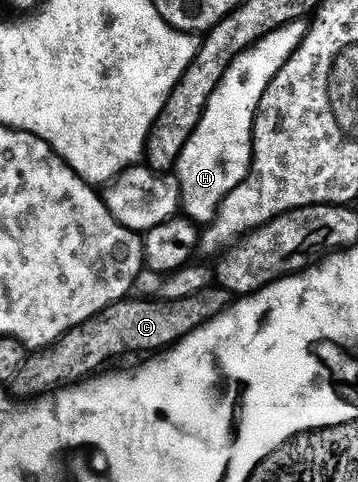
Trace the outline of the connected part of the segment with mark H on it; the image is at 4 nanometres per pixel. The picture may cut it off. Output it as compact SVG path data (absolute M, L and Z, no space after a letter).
M298 19L266 34L233 61L214 90L205 106L200 127L190 135L174 169L175 180L180 184L183 215L193 224L211 224L226 194L230 194L243 182L246 175L245 149L243 152L242 149L236 148L227 156L224 153L224 136L230 135L231 132L251 133L256 111L262 102L262 94L266 94L272 79L296 53L296 47L304 41L305 31L305 21Z

